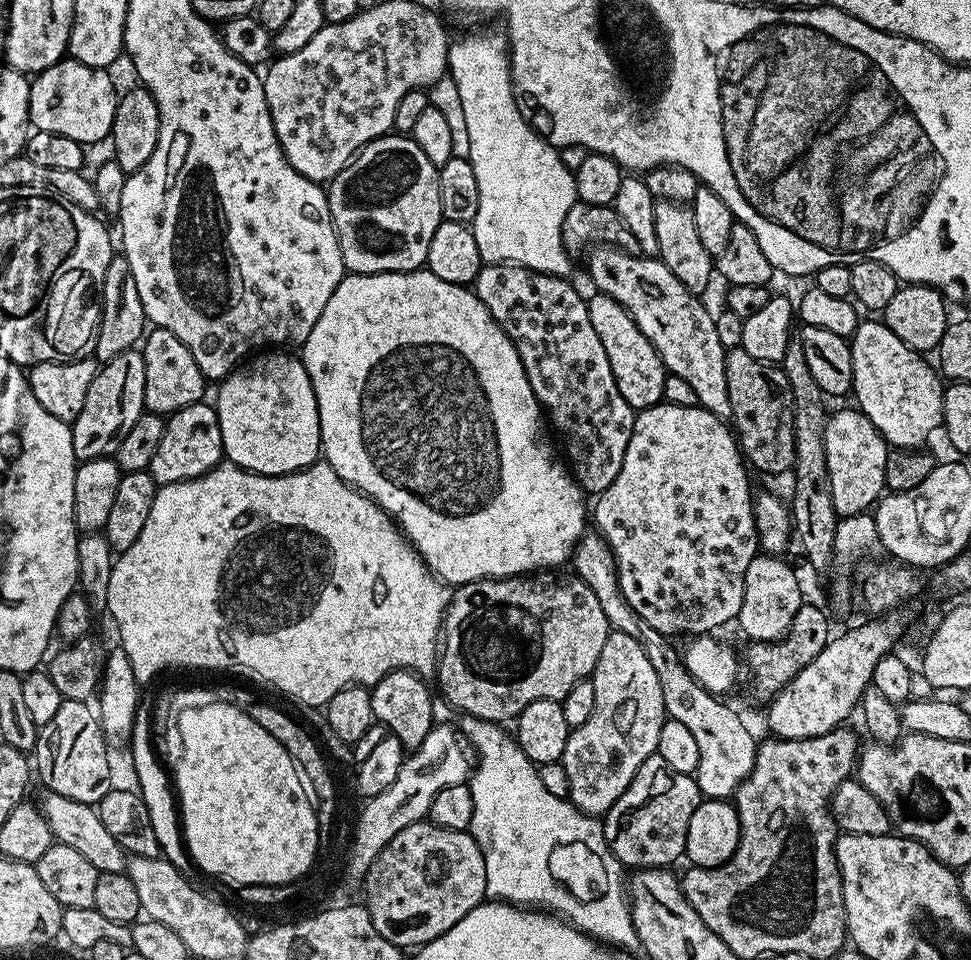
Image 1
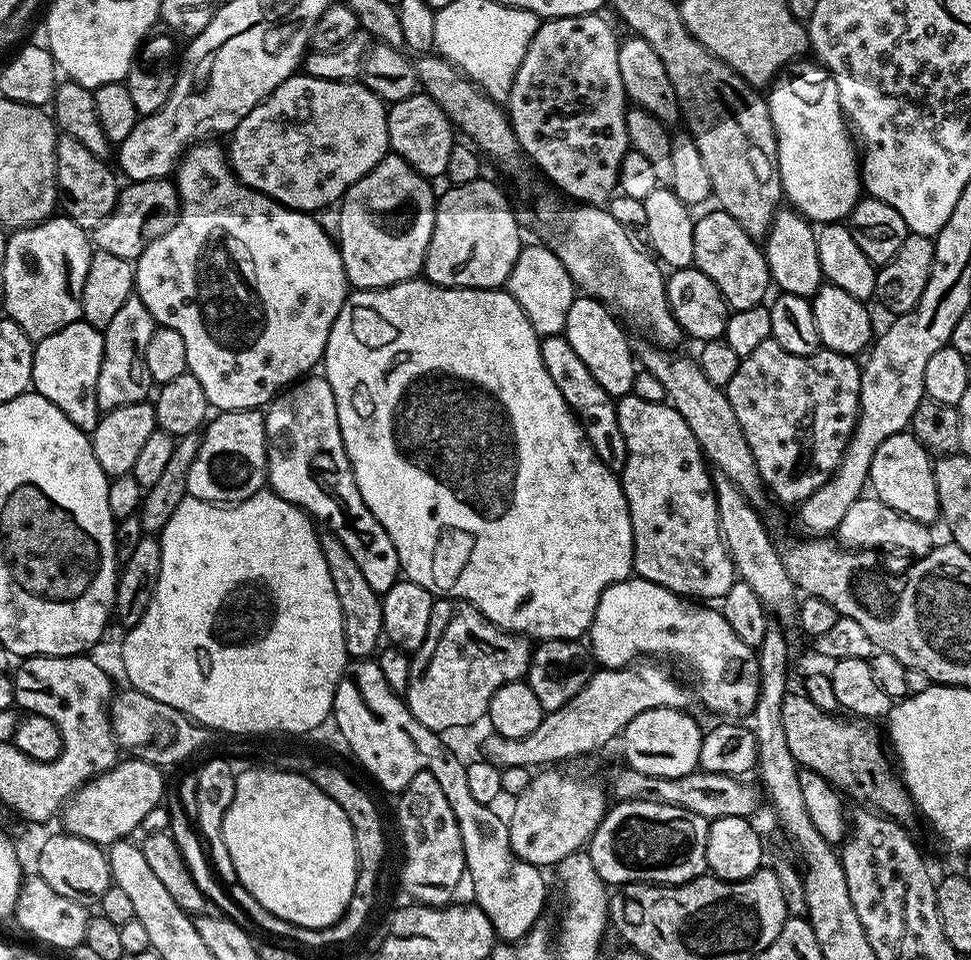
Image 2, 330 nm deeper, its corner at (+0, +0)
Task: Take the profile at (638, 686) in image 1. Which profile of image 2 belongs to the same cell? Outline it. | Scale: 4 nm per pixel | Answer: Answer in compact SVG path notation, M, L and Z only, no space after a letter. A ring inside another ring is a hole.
M552 766L537 771L526 790L515 797L512 816L507 817L512 851L518 859L534 865L558 866L570 854L581 851L596 833L596 827L610 807L603 787L600 789L588 780L567 776L560 770Z

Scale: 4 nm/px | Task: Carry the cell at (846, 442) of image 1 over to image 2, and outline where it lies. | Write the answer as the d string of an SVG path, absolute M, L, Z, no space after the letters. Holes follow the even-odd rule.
M905 430L886 438L878 450L874 450L874 462L870 462L868 484L875 499L898 510L904 516L920 524L931 525L932 519L940 516L938 486L934 482L933 457L918 442L911 431Z

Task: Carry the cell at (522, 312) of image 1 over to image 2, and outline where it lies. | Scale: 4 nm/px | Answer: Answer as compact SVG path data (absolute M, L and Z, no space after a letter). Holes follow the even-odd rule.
M563 334L559 336L545 336L540 341L542 362L546 366L546 374L554 378L554 386L566 398L572 408L576 421L582 426L584 436L590 442L598 458L611 472L623 473L626 466L626 438L622 438L622 430L618 430L618 414L616 413L616 400L598 382L594 382L594 374L586 370L586 362L574 354L574 346Z

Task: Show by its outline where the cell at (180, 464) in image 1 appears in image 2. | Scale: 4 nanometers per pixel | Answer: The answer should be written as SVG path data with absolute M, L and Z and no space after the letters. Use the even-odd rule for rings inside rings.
M254 408L217 411L202 429L198 454L188 475L188 495L214 505L221 502L237 504L256 492L265 491L267 483L268 443L264 412Z

